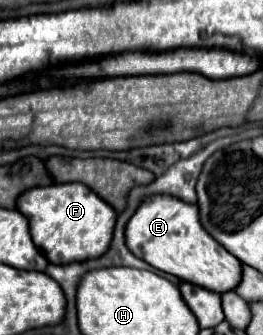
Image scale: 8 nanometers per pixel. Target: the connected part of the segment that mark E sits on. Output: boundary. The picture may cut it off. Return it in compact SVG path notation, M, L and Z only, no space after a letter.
M169 194L147 196L125 226L127 248L153 268L193 282L213 292L227 292L241 280L241 262L213 240L199 222L195 204L187 204Z

